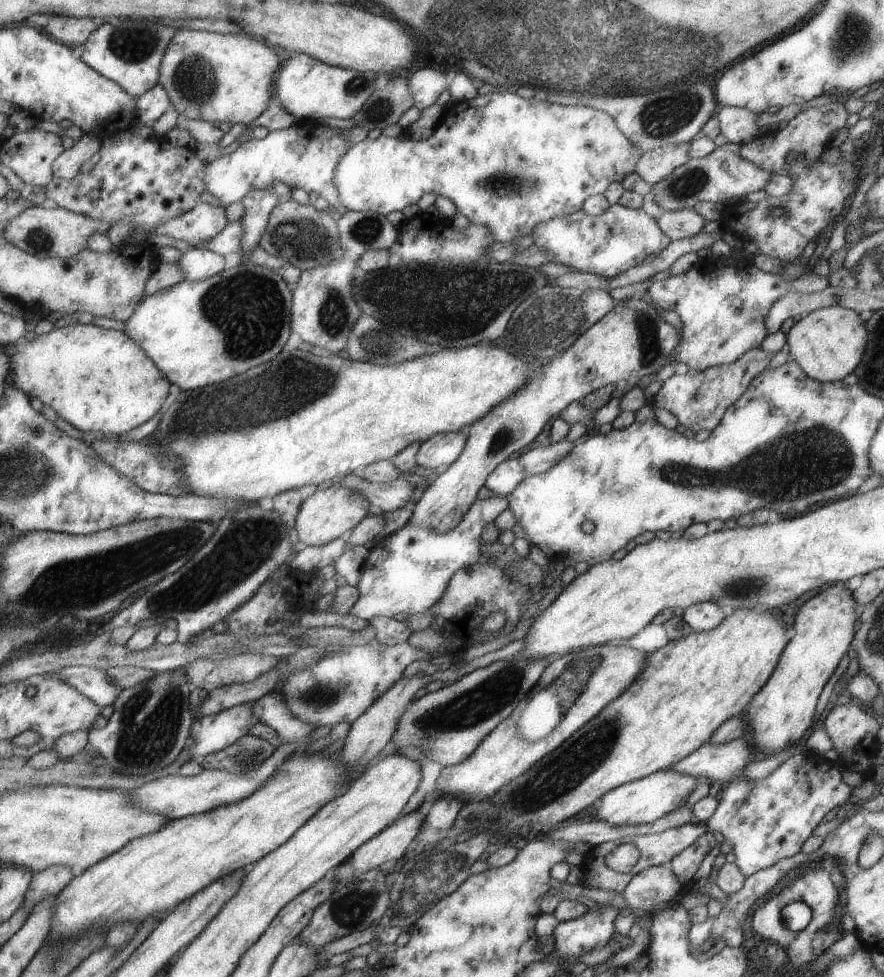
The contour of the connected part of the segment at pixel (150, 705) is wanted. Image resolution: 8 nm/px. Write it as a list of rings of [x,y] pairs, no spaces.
[[[183,668],[161,671],[148,681],[122,689],[112,704],[114,714],[110,716],[108,724],[102,729],[90,729],[89,745],[99,752],[114,771],[128,777],[144,777],[166,769],[184,751],[195,716],[189,702],[191,683]]]

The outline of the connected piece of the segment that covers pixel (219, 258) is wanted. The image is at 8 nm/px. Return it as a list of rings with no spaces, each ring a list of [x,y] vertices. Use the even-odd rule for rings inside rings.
[[[194,246],[184,252],[176,263],[182,268],[188,281],[202,281],[223,272],[226,268],[225,262],[223,255]]]

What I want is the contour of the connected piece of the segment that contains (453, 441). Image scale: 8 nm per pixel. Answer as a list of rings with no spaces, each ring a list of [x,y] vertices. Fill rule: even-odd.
[[[462,431],[436,434],[421,443],[416,456],[416,463],[426,469],[440,466],[450,467],[464,451],[467,437]]]

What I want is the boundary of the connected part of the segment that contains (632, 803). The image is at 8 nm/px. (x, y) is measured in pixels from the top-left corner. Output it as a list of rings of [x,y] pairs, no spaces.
[[[662,770],[652,775],[625,783],[609,792],[606,792],[597,802],[598,819],[608,822],[608,825],[627,826],[652,823],[662,816],[673,812],[676,808],[686,805],[689,795],[693,792],[699,780],[692,776]]]

